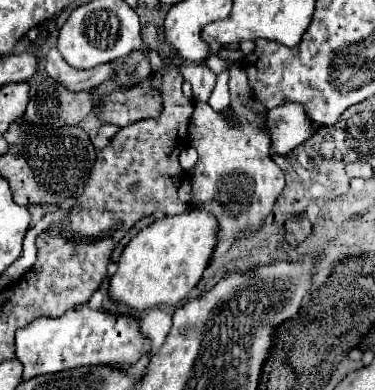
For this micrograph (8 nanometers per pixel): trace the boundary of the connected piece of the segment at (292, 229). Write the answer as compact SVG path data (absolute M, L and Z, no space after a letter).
M295 215L285 223L285 239L292 246L304 241L310 233L311 223L301 215Z

